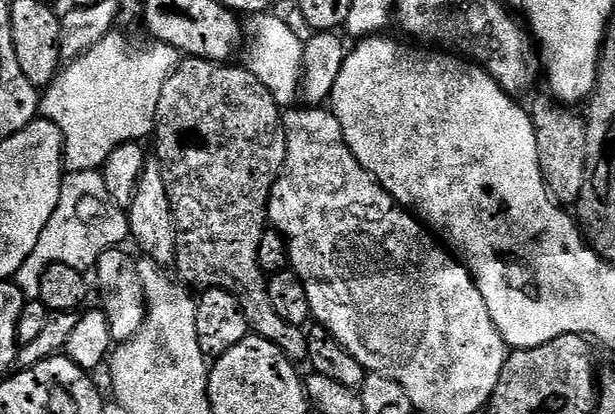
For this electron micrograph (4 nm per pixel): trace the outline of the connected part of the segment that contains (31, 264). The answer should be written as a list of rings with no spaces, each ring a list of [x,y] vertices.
[[[92,171],[67,172],[62,179],[60,199],[48,227],[40,231],[40,243],[24,259],[20,271],[16,274],[16,284],[27,299],[37,299],[40,295],[40,279],[50,265],[67,265],[83,271],[93,270],[94,264],[104,255],[104,251],[117,249],[122,240],[130,237],[130,218],[127,210],[121,209],[108,195],[101,172]]]

